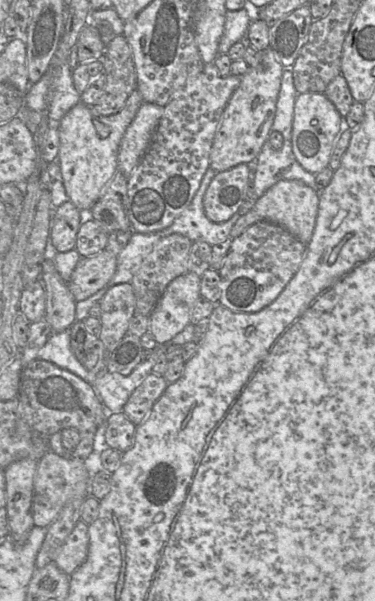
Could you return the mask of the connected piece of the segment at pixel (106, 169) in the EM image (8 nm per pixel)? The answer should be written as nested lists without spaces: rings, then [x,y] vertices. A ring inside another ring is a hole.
[[[136,89],[127,99],[124,108],[114,115],[94,116],[90,107],[80,103],[59,122],[58,162],[62,181],[69,200],[84,214],[89,213],[118,172],[118,152],[121,140],[142,103],[142,95]]]

